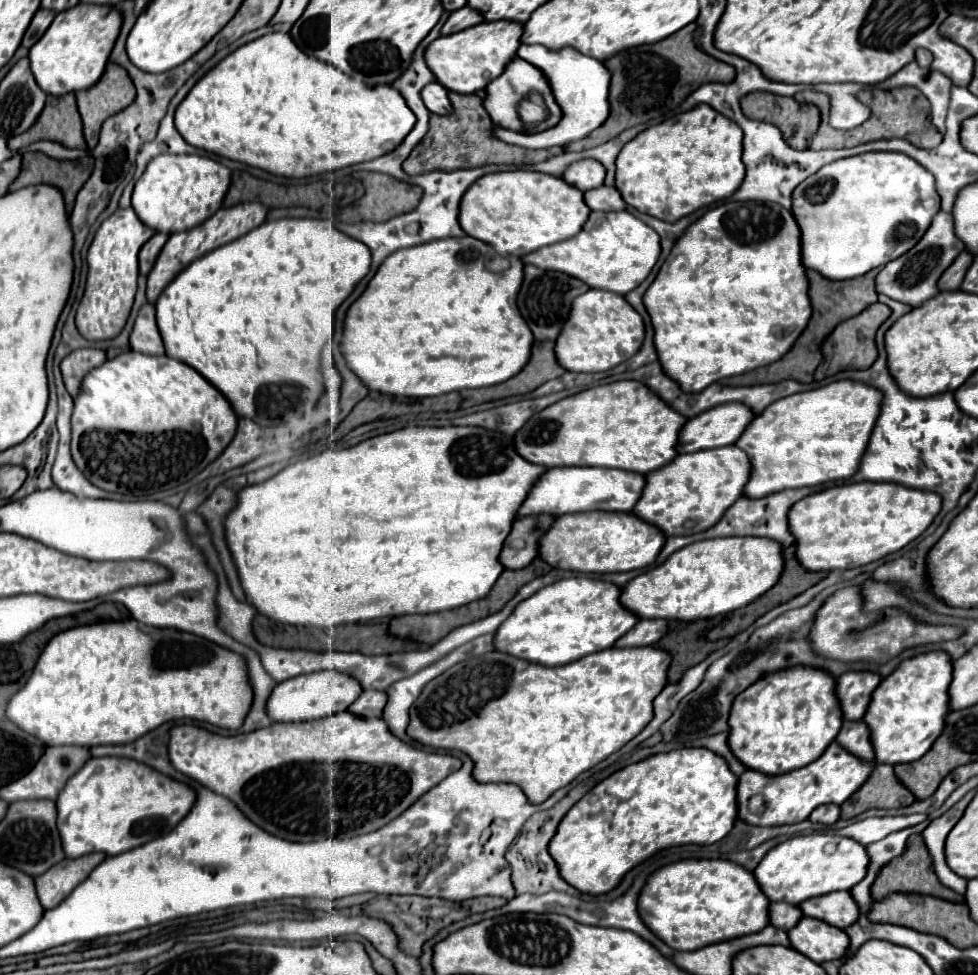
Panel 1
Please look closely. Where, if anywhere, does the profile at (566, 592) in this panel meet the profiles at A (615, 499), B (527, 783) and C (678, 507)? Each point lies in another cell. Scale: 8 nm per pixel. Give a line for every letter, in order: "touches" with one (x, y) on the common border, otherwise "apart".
A: apart
B: touches (549, 665)
C: apart

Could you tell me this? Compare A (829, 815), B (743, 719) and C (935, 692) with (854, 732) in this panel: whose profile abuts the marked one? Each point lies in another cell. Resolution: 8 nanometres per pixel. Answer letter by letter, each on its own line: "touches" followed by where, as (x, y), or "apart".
A: apart
B: touches (838, 730)
C: touches (869, 737)

